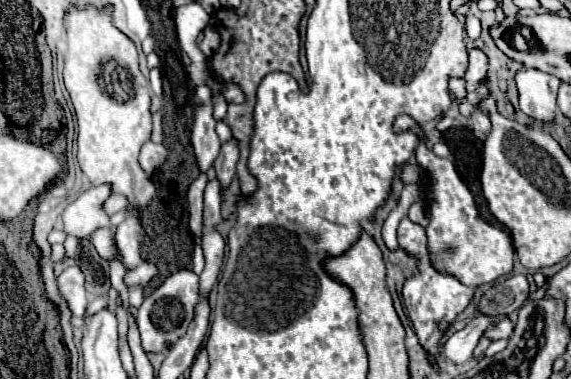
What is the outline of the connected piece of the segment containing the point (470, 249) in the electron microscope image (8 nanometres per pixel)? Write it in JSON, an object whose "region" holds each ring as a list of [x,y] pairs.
{"region":[[[430,147],[416,149],[416,161],[428,175],[428,187],[424,201],[430,213],[430,223],[426,227],[430,263],[442,275],[452,275],[468,287],[478,287],[482,283],[496,281],[512,271],[514,247],[510,235],[498,227],[486,223],[476,207],[476,201],[468,187],[458,177],[454,163],[450,159],[438,157]]]}

